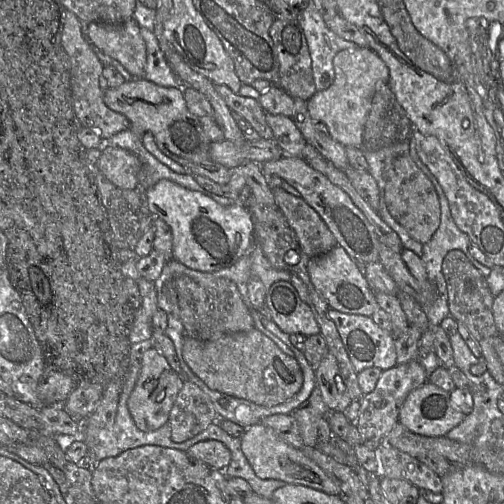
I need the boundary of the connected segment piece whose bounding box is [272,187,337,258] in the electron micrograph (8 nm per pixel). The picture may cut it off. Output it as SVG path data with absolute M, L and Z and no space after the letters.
M282 187L272 189L276 206L282 211L289 225L294 230L302 251L309 257L329 252L337 241L319 214L302 197L294 196Z

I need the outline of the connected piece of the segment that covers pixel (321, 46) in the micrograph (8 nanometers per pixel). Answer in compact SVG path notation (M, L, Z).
M311 2L305 9L299 11L298 21L307 40L316 90L325 90L334 80L335 55L342 50L359 46L338 36L327 27L323 9L318 3Z

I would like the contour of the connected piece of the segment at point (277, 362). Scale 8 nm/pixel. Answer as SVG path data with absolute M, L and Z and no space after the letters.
M256 328L202 341L184 336L183 358L192 372L210 389L272 407L292 399L302 388L303 371L293 356L284 353Z

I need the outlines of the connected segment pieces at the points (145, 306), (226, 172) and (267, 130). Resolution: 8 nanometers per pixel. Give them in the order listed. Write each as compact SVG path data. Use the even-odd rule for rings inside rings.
M140 277L137 280L137 285L141 296L141 305L135 312L133 325L129 333L131 344L152 340L152 316L158 309L154 282Z
M144 78L133 79L119 87L108 88L104 102L111 110L125 115L130 121L130 130L138 136L150 132L159 149L192 175L205 176L218 184L230 181L232 170L210 157L211 140L205 133L201 119L188 110L182 89L162 87Z
M216 84L215 89L232 112L243 116L262 139L274 139L271 127L266 121L266 111L258 100L234 93L226 85Z

